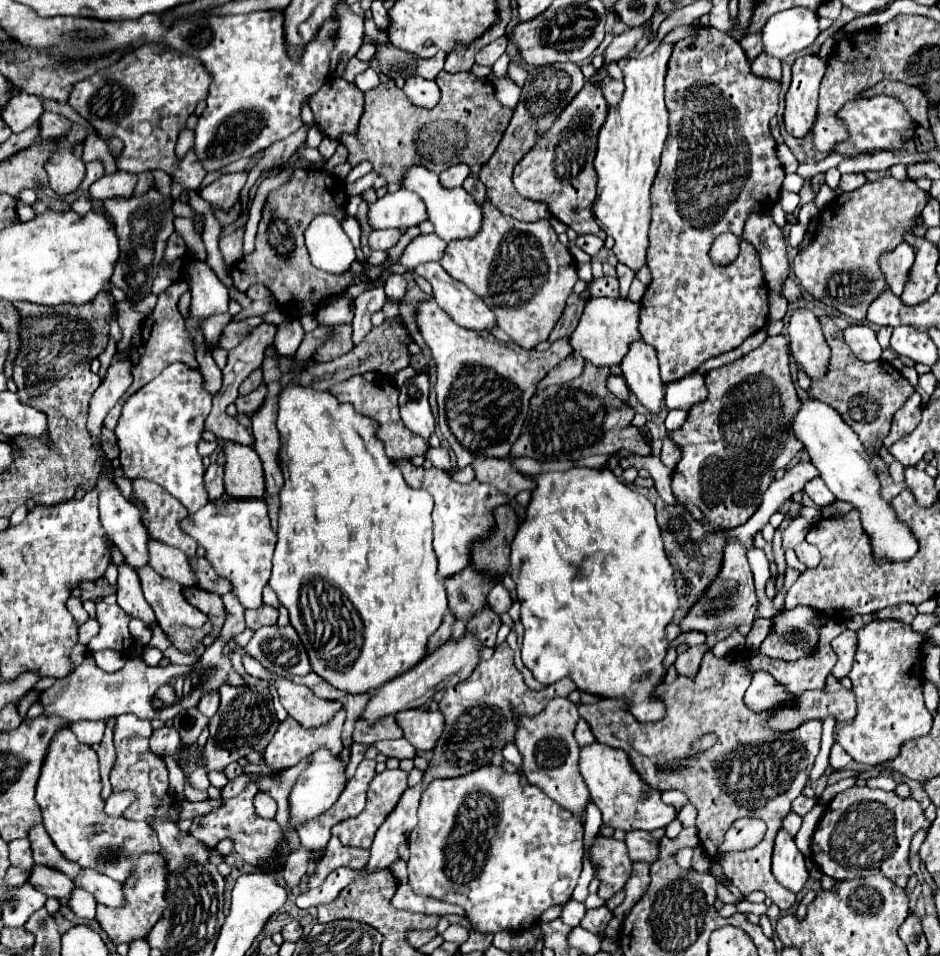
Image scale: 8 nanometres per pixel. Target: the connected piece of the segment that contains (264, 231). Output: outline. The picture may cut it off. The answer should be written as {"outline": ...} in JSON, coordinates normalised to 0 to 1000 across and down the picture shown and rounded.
{"outline":[[[346,177],[314,179],[307,191],[286,202],[271,248],[271,263],[267,267],[261,267],[252,277],[246,279],[248,298],[254,304],[263,304],[271,296],[282,298],[290,306],[295,321],[305,332],[316,334],[329,325],[329,319],[333,325],[337,325],[337,319],[341,319],[341,315],[348,315],[352,309],[359,311],[371,300],[388,296],[393,290],[384,275],[376,275],[371,283],[363,288],[350,288],[335,281],[329,273],[329,265],[322,252],[324,240],[337,225],[352,223],[354,227],[361,227],[361,231],[365,231],[369,227],[367,210],[369,204],[365,187],[346,181]]]}

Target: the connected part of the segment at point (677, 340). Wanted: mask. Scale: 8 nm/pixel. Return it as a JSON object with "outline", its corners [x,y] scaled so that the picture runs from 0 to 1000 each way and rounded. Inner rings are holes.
{"outline":[[[746,26],[739,32],[739,37],[729,39],[729,41],[718,45],[714,62],[712,62],[710,81],[707,81],[707,108],[710,108],[710,114],[712,114],[712,143],[707,147],[703,173],[701,173],[697,191],[693,196],[693,237],[690,237],[690,260],[688,260],[688,273],[701,273],[701,296],[695,296],[695,292],[693,292],[688,304],[686,304],[684,313],[682,313],[680,346],[682,346],[684,357],[690,359],[693,363],[697,363],[697,367],[699,367],[705,401],[714,401],[714,399],[720,399],[720,396],[741,388],[741,384],[748,382],[752,376],[763,373],[767,369],[773,369],[773,367],[786,363],[797,350],[805,348],[814,340],[814,336],[816,336],[816,298],[812,294],[810,277],[807,277],[807,271],[805,271],[805,265],[803,265],[801,256],[795,254],[795,252],[788,252],[786,269],[778,277],[771,277],[771,279],[759,277],[752,265],[754,265],[754,258],[756,258],[756,254],[759,254],[759,250],[763,246],[767,246],[771,242],[778,242],[784,248],[788,248],[790,233],[799,225],[799,221],[801,223],[803,221],[816,223],[827,212],[835,179],[833,179],[831,168],[824,162],[824,145],[820,143],[820,137],[818,137],[818,127],[824,122],[827,112],[829,112],[829,87],[803,81],[799,76],[799,70],[795,66],[795,60],[790,55],[788,47],[784,43],[778,43],[778,39],[769,39],[769,35],[765,35],[761,28]],[[714,273],[731,273],[731,279],[727,275],[724,275],[724,279],[714,279]]]}

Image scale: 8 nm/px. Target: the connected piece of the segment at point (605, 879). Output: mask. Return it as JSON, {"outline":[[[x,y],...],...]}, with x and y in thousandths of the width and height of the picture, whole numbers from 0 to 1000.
{"outline":[[[635,871],[624,892],[633,909],[633,917],[639,922],[635,936],[639,940],[650,940],[665,928],[667,915],[671,913],[671,899],[667,896],[667,886],[656,878]]]}

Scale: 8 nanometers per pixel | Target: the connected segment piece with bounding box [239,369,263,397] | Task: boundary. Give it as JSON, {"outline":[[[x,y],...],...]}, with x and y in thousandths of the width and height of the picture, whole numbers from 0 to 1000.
{"outline":[[[278,386],[269,388],[269,390],[256,401],[256,405],[254,405],[254,413],[256,413],[256,415],[265,413],[267,409],[271,409],[271,407],[278,403],[278,399],[280,399],[280,390],[278,390]]]}

